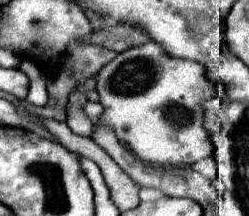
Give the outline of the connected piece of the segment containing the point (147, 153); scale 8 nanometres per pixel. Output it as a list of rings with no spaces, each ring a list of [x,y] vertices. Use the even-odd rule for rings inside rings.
[[[149,40],[117,54],[103,66],[97,74],[97,92],[105,106],[101,120],[113,126],[117,138],[143,162],[177,166],[213,156],[213,138],[205,130],[203,102],[217,94],[217,86],[209,82],[209,74],[199,62],[173,58]]]

